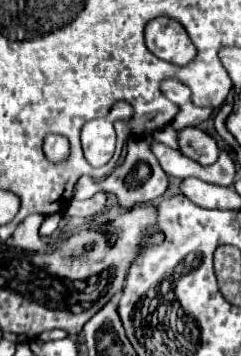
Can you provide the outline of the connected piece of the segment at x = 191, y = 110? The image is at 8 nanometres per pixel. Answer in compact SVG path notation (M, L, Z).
M185 103L179 107L179 113L175 115L175 119L171 121L171 127L181 131L183 127L189 127L189 125L199 125L201 121L205 121L209 115L211 115L213 109L201 109L201 107L195 107L191 103Z

